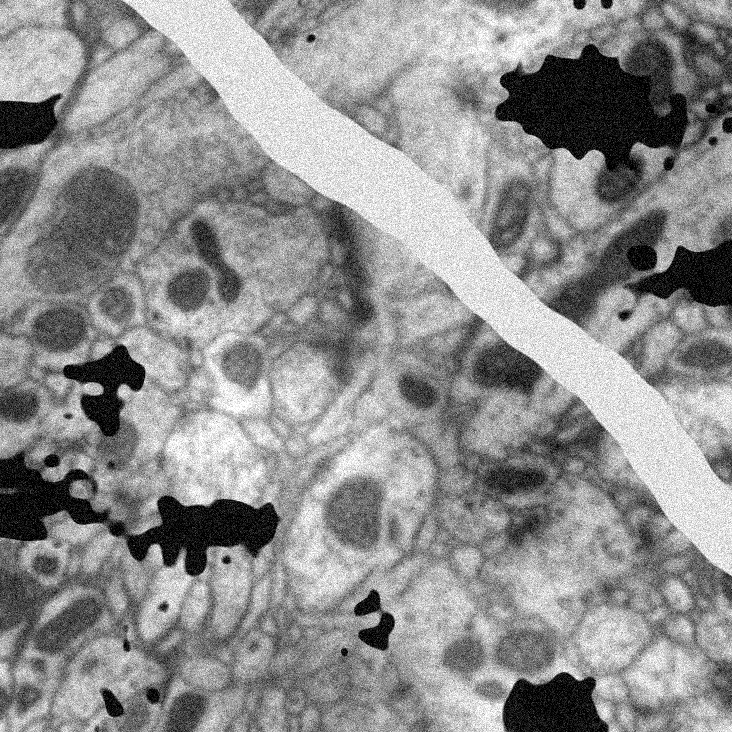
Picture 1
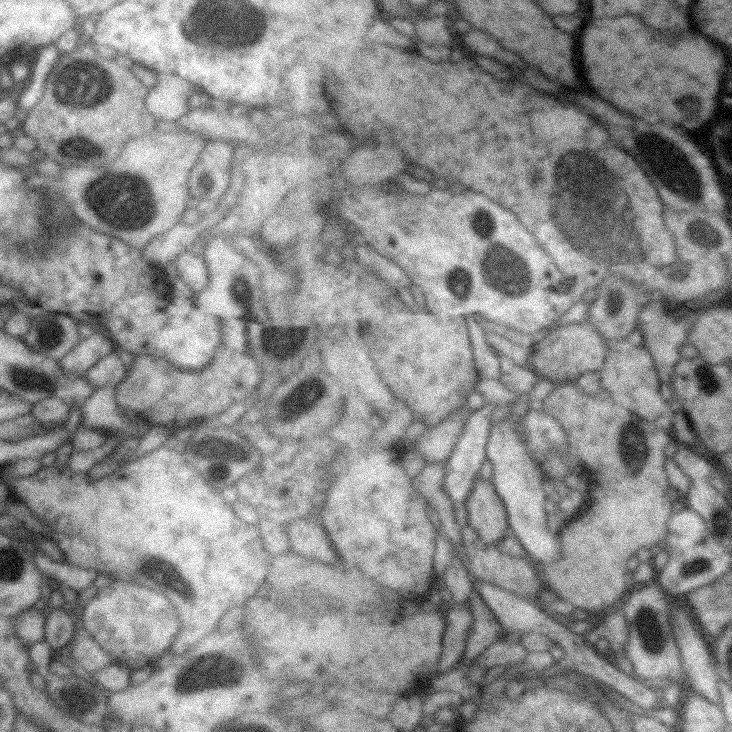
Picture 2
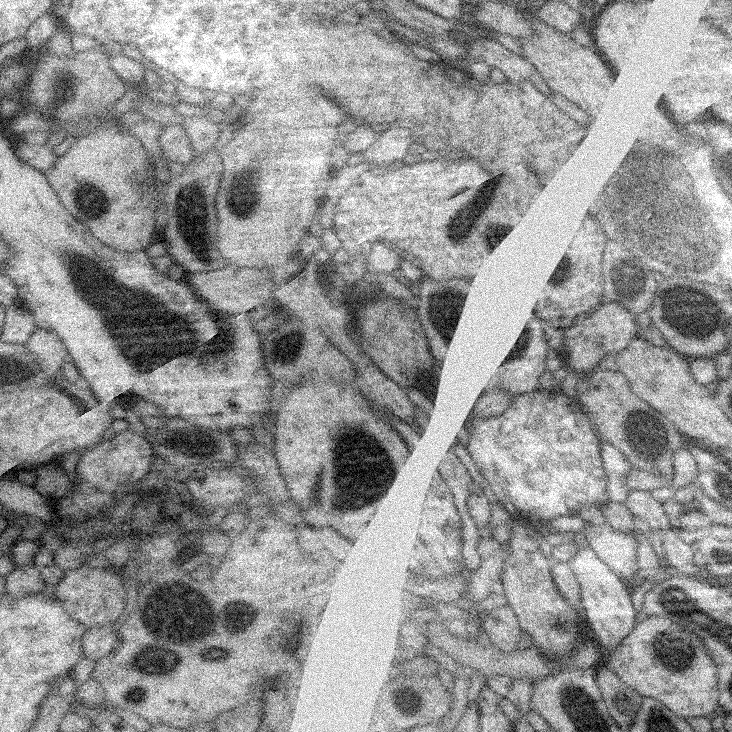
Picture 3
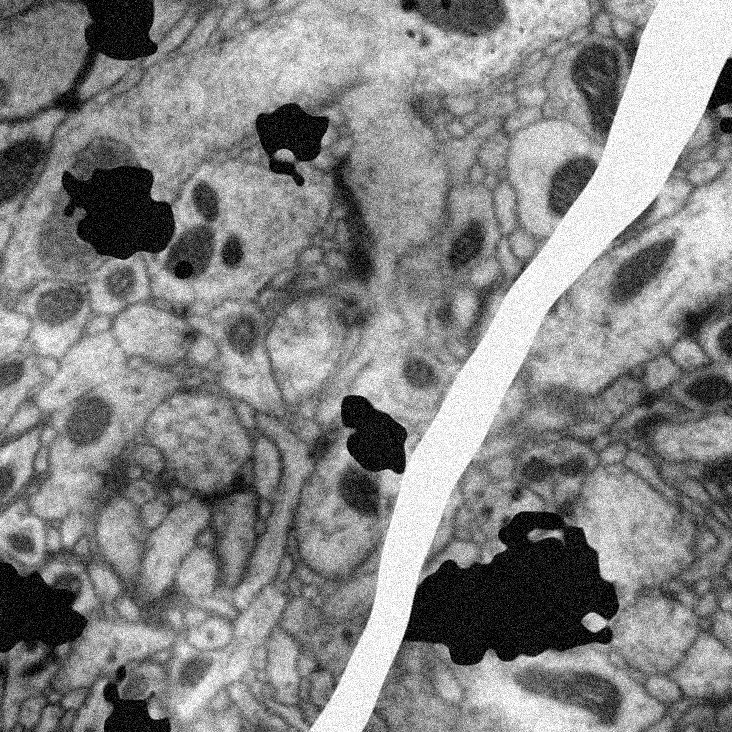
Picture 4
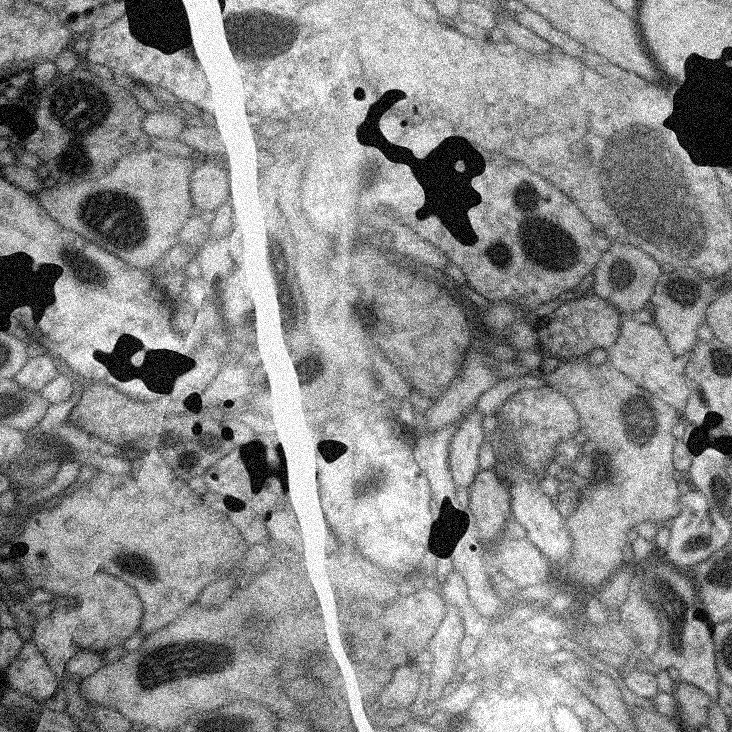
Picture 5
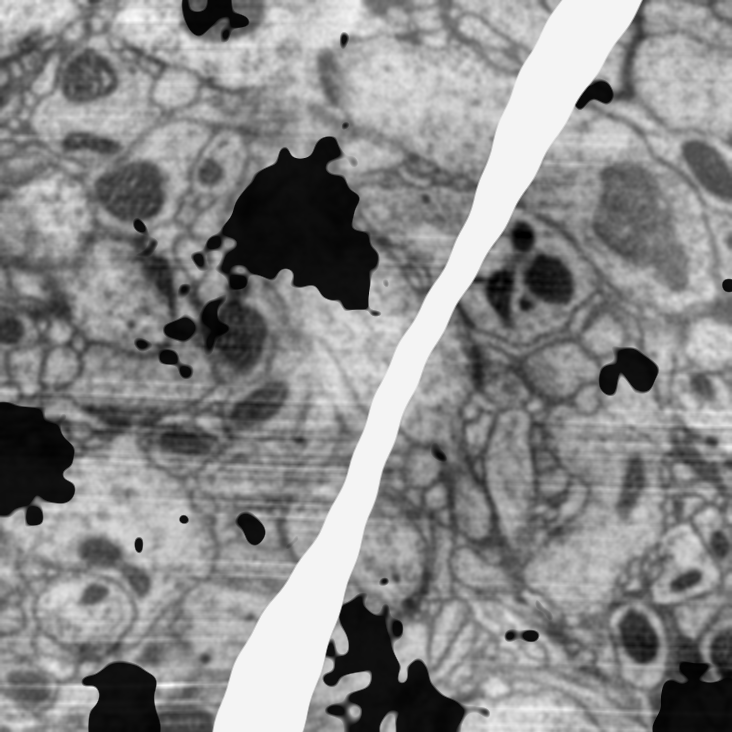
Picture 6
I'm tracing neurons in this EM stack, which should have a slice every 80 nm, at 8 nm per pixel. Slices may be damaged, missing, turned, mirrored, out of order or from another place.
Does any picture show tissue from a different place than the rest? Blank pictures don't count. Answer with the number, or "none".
none

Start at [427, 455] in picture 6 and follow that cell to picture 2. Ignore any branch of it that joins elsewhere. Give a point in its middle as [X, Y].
[437, 444]

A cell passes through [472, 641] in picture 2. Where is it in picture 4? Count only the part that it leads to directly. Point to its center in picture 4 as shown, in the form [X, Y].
[295, 453]

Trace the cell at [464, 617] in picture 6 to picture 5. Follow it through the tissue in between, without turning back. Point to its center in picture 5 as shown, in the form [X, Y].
[446, 649]

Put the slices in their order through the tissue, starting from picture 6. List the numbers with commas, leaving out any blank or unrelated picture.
6, 2, 5, 4, 1, 3

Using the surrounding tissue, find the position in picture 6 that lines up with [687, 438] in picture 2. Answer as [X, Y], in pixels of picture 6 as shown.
[690, 452]

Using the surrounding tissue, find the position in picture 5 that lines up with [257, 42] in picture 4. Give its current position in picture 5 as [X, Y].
[449, 44]

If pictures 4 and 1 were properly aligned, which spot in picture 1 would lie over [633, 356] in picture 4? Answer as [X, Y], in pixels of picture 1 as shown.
[634, 325]

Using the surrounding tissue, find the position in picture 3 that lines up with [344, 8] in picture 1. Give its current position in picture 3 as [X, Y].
[383, 36]

